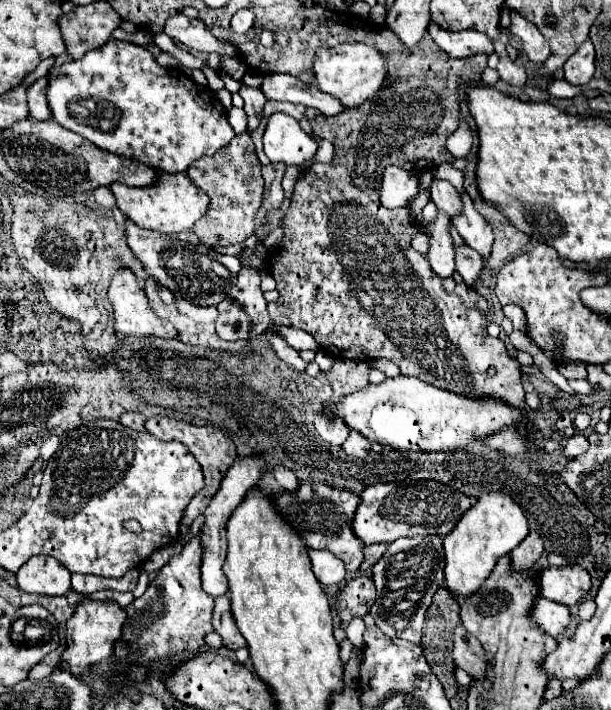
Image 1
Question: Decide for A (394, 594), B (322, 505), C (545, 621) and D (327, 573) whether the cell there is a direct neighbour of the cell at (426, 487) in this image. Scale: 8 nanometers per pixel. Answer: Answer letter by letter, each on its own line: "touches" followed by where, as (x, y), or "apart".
A: touches (413, 536)
B: touches (353, 521)
C: apart
D: apart

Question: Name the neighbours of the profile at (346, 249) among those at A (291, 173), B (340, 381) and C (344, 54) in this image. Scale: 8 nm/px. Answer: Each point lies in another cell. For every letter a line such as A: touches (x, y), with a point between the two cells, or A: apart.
A: touches (295, 184)
B: touches (351, 359)
C: touches (386, 69)

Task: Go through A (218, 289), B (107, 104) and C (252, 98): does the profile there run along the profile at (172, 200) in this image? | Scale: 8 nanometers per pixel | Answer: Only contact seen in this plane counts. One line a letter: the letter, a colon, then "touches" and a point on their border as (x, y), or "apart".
A: touches (149, 229)
B: touches (171, 173)
C: apart

